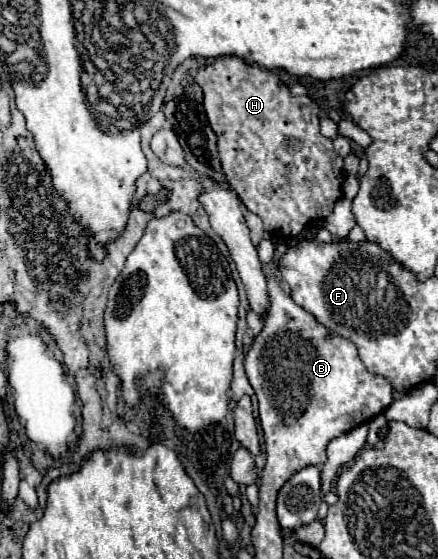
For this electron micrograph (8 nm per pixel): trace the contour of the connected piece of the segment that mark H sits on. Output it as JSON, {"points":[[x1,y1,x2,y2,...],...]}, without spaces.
{"points":[[220,57,202,67,196,75,204,89,204,109,210,127,218,135,218,151,230,187,238,193,242,203,264,221,264,231,282,237,296,237,310,221,330,215,334,203,342,197,344,161,336,155,332,141,320,133,318,105,310,97,294,97,280,85,276,73,246,63,240,57]]}

